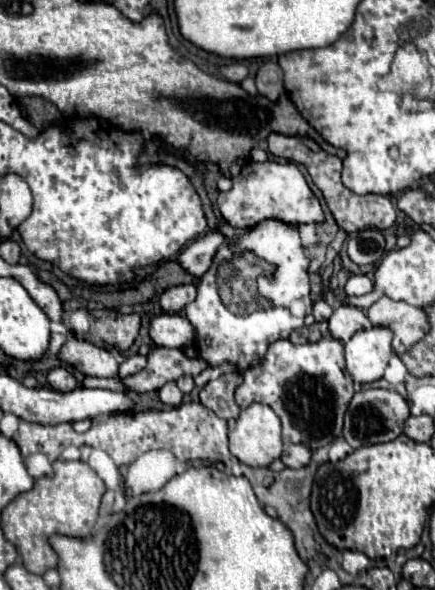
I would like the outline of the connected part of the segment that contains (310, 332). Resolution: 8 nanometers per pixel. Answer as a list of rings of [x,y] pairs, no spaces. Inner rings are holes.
[[[315,323],[311,327],[303,327],[301,333],[303,333],[301,337],[305,337],[305,341],[319,341],[327,333],[327,323]]]

